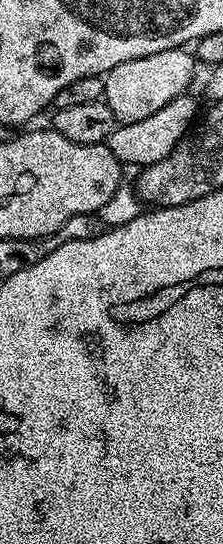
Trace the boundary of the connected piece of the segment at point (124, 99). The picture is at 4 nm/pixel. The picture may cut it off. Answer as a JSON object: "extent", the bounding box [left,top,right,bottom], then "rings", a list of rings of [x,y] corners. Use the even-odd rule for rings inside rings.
{"extent":[103,48,198,123],"rings":[[[170,48],[166,52],[154,52],[150,56],[142,56],[138,60],[126,60],[126,64],[118,64],[109,74],[103,75],[103,101],[114,112],[117,123],[142,120],[145,116],[154,116],[158,108],[170,104],[178,96],[189,93],[188,85],[196,74],[198,63],[193,51],[188,48]]]}

